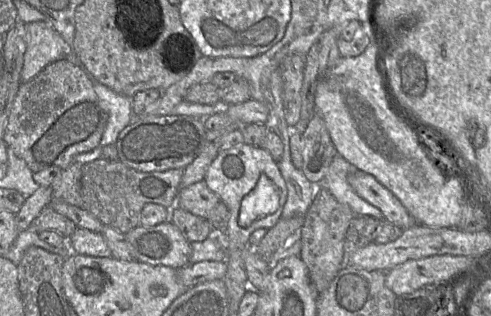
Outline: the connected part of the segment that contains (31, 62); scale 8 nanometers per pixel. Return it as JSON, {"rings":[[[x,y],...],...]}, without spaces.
{"rings":[[[48,20],[25,23],[26,52],[21,83],[29,82],[49,64],[63,59],[69,45]]]}

